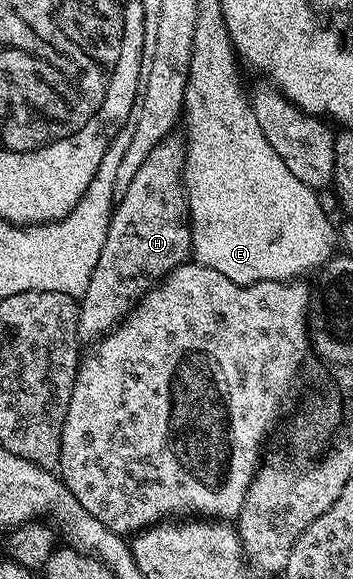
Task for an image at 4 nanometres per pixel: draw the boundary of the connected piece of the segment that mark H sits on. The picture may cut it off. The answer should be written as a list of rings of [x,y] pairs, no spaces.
[[[175,136],[163,137],[161,143],[149,151],[149,159],[145,159],[141,171],[133,175],[133,183],[122,190],[114,206],[96,269],[89,280],[88,290],[78,302],[80,342],[94,343],[110,333],[156,283],[192,256],[191,214],[187,211],[187,192],[183,190],[183,164],[187,158],[187,147],[182,136]]]

